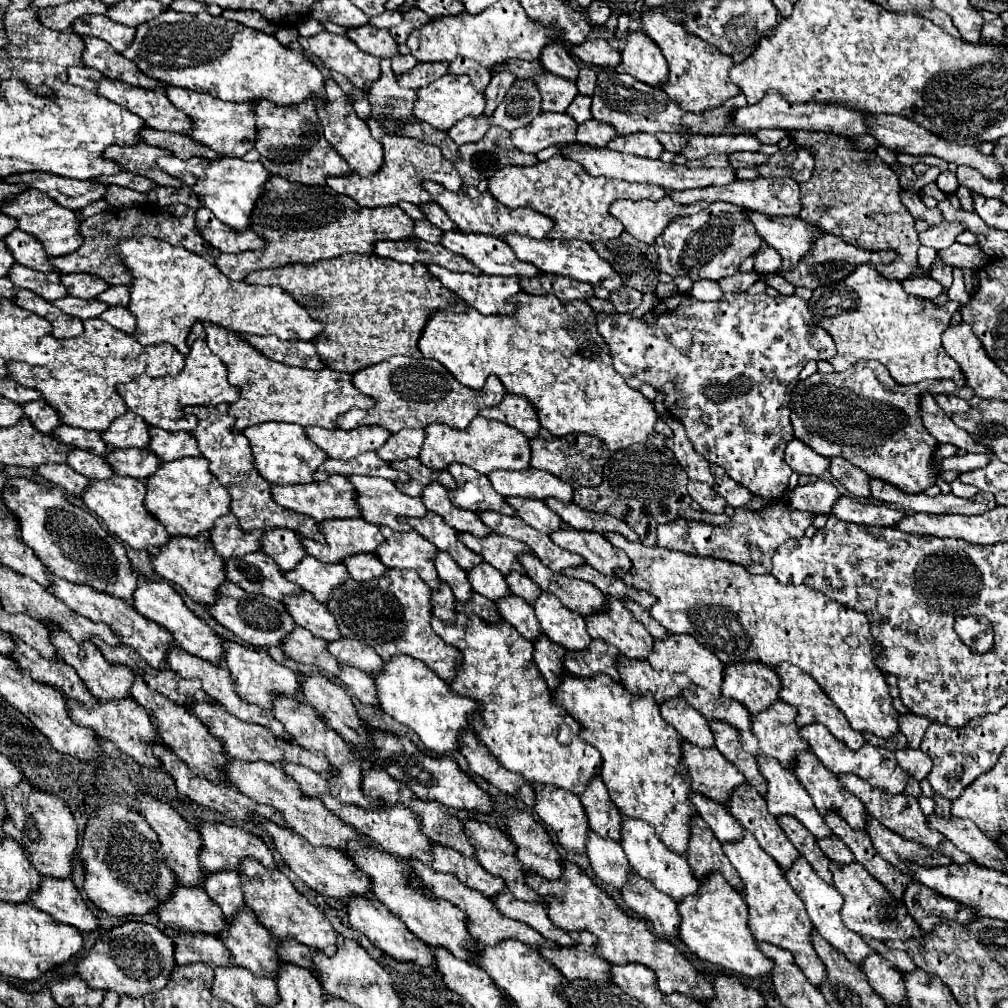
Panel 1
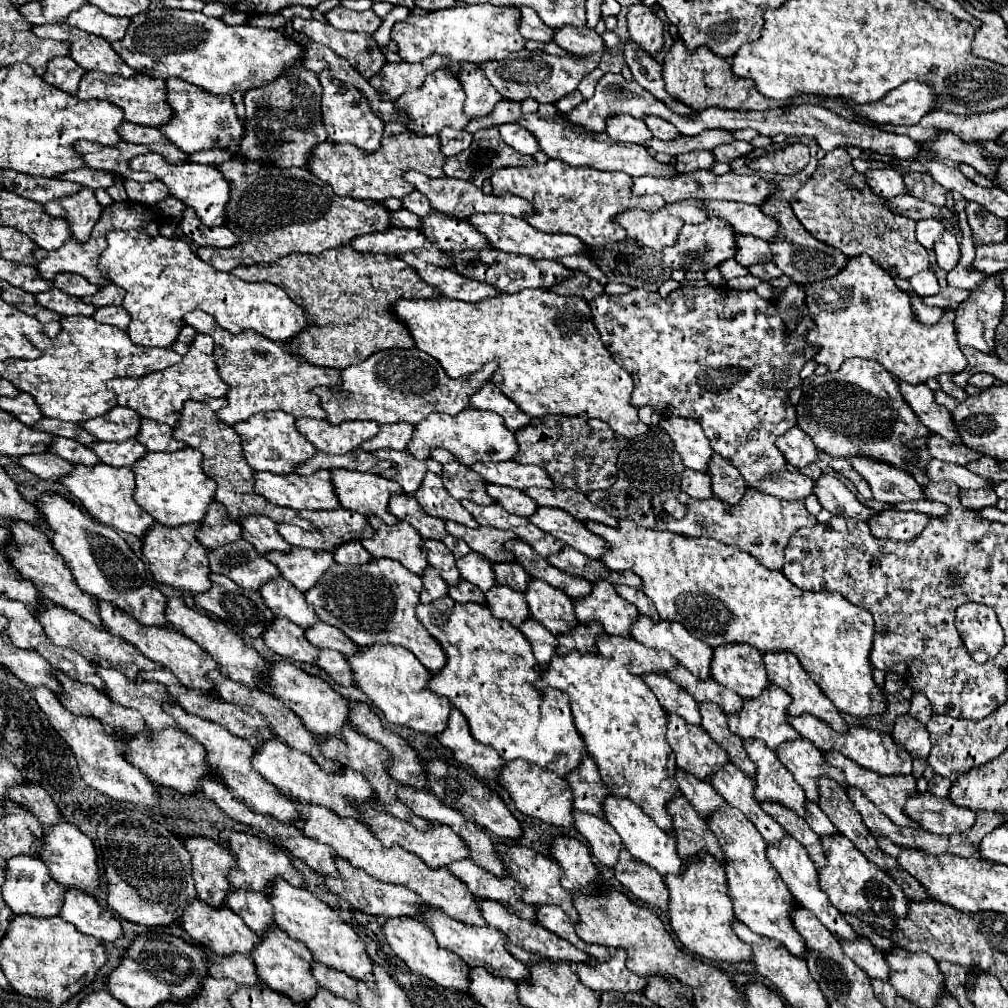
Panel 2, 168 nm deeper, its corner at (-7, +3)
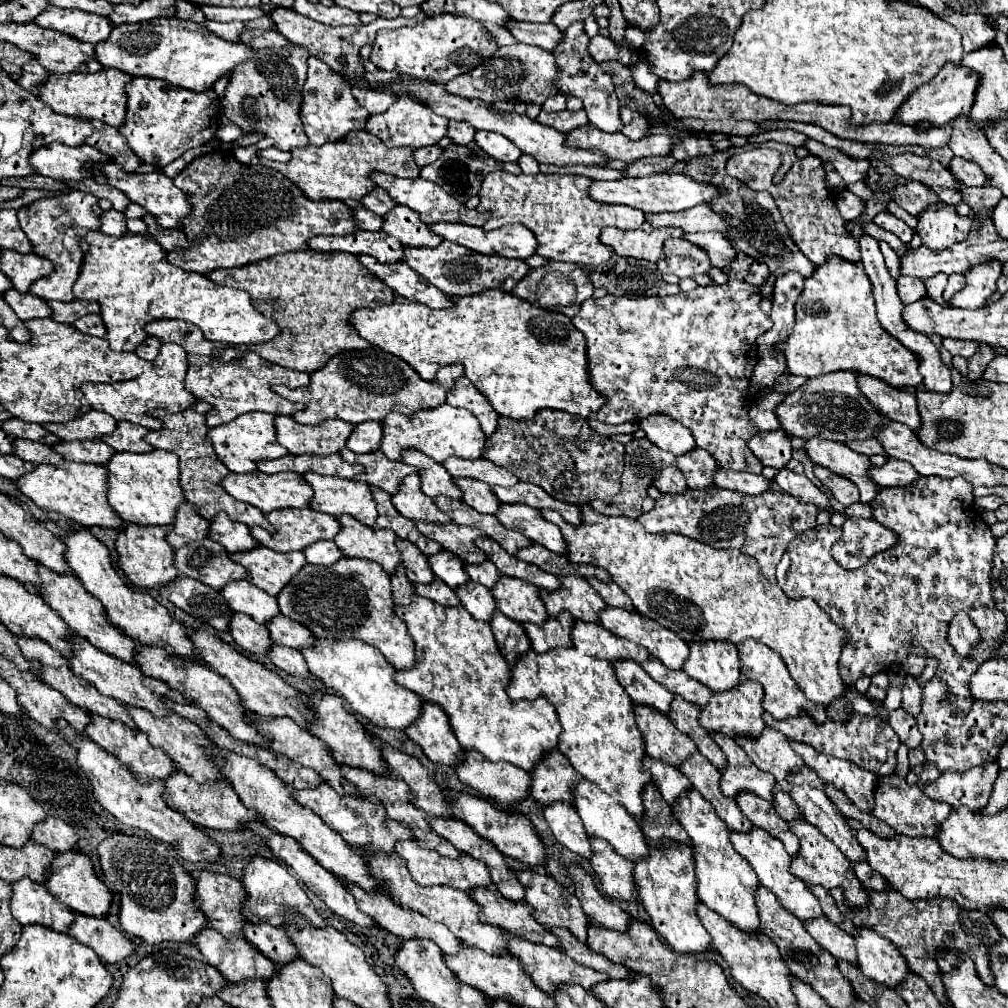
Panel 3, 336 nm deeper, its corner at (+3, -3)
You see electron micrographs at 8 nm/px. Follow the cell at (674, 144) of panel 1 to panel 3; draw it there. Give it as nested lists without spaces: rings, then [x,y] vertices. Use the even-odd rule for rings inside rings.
[[[621,107],[621,119],[625,123],[623,127],[623,135],[627,135],[629,139],[643,139],[645,135],[649,135],[649,123],[645,117],[641,117],[635,111],[629,111],[627,107]]]

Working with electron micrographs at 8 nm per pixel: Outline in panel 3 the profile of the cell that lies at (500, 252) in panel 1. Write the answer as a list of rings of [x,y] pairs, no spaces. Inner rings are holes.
[[[399,205],[389,215],[385,215],[383,231],[399,239],[405,247],[437,247],[443,239],[429,229],[429,225],[421,223],[417,211]]]

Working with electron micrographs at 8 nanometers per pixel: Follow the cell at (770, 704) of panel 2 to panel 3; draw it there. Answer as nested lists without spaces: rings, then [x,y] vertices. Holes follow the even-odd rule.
[[[743,679],[743,683],[739,683],[735,689],[725,691],[725,693],[715,693],[711,703],[701,707],[701,725],[709,733],[723,733],[723,735],[729,735],[733,739],[737,735],[757,739],[761,735],[761,731],[767,727],[763,721],[763,713],[765,713],[763,697],[765,697],[765,691],[763,691],[761,683]]]

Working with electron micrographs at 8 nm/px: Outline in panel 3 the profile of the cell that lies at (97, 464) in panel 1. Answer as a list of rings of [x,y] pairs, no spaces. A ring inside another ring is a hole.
[[[15,439],[15,455],[31,463],[63,463],[61,455],[57,455],[57,451],[53,451],[49,445],[29,439]]]

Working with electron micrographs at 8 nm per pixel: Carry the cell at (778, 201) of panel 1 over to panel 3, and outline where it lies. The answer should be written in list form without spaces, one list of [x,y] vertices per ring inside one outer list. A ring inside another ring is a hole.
[[[663,173],[651,177],[623,177],[617,181],[593,181],[589,195],[601,203],[615,203],[615,205],[629,205],[641,209],[645,213],[663,213],[663,211],[685,211],[701,203],[711,203],[713,197],[721,195],[711,183],[693,181],[685,173]]]

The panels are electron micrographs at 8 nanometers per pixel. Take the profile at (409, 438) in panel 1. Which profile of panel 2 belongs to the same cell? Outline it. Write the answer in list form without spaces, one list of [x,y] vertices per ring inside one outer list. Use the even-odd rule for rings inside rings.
[[[399,421],[399,423],[385,423],[379,425],[379,433],[367,441],[361,443],[361,449],[365,451],[377,451],[377,449],[399,449],[403,451],[407,447],[407,441],[413,437],[413,425]]]

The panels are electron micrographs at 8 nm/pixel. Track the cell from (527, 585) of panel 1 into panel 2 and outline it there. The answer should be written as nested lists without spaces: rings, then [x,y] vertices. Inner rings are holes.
[[[505,561],[505,563],[495,563],[493,565],[493,571],[495,571],[495,581],[499,585],[507,585],[515,591],[523,591],[527,589],[527,579],[529,579],[529,573],[515,561]]]

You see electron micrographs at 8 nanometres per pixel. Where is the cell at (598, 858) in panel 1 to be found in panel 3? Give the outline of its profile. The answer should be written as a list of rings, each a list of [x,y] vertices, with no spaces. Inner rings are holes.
[[[553,803],[549,807],[545,807],[545,819],[555,835],[555,839],[565,845],[567,849],[571,849],[573,853],[591,859],[593,851],[591,851],[591,843],[589,843],[589,835],[579,819],[579,815],[573,811],[573,807],[569,803]]]

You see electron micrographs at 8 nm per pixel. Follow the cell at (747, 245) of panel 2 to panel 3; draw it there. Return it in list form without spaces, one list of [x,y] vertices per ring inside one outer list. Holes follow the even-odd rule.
[[[685,233],[683,239],[689,239],[691,243],[703,247],[711,257],[711,265],[719,269],[729,267],[737,257],[737,249],[733,243],[729,243],[729,237],[725,233]]]

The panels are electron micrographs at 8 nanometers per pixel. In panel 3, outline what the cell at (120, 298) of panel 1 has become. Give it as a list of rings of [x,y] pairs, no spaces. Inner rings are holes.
[[[49,301],[49,305],[53,307],[53,319],[59,323],[75,323],[79,317],[89,315],[89,313],[99,313],[99,303],[97,301]]]

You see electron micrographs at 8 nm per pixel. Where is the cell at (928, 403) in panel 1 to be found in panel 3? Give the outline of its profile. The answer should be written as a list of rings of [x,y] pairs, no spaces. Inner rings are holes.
[[[859,375],[859,389],[889,419],[903,423],[913,431],[915,427],[921,427],[917,399],[913,393],[895,389],[881,379],[873,379],[871,375]]]

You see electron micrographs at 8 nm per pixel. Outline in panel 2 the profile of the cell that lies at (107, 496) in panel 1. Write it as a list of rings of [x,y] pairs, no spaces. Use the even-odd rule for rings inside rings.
[[[97,463],[93,467],[87,465],[75,465],[71,473],[59,479],[59,483],[81,501],[81,505],[87,509],[87,513],[95,519],[99,519],[103,525],[109,525],[119,531],[133,533],[137,537],[143,537],[145,531],[155,523],[155,519],[139,509],[133,501],[133,489],[135,489],[135,479],[131,473],[131,467],[111,467],[107,463]]]

